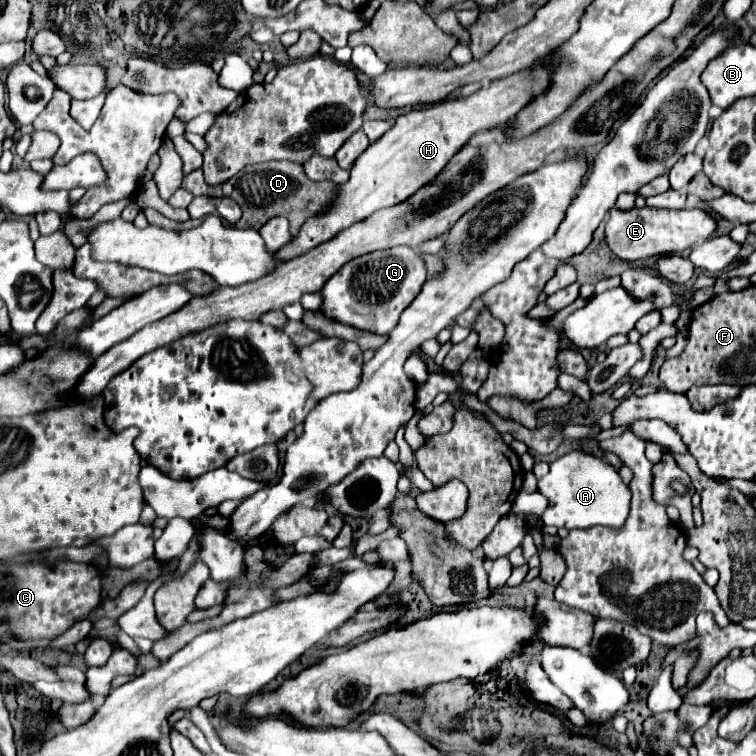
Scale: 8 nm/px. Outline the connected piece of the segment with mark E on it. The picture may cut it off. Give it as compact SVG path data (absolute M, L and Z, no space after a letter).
M616 207L610 209L610 217L604 229L604 241L610 251L622 261L634 263L648 257L662 257L670 253L682 253L684 249L692 249L696 243L704 243L710 239L716 229L716 221L704 209L656 209L656 207L634 207L630 211L620 211Z

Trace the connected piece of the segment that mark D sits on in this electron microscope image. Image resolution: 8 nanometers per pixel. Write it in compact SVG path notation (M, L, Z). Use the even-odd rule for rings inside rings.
M268 161L258 165L248 165L240 179L236 181L234 189L234 201L242 209L242 219L236 223L236 227L244 229L260 229L268 219L272 217L286 217L290 223L290 233L298 235L298 229L306 219L320 213L326 203L332 201L336 185L328 181L310 181L304 175L302 165L292 161Z

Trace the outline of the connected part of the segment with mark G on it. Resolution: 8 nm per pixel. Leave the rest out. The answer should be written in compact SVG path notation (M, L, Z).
M392 247L348 261L320 289L320 313L342 325L386 335L398 325L400 313L416 299L426 281L426 267L412 247Z

